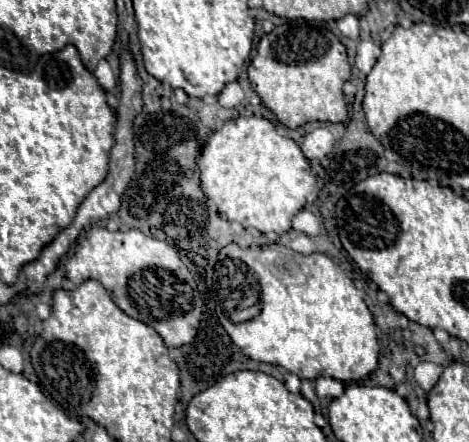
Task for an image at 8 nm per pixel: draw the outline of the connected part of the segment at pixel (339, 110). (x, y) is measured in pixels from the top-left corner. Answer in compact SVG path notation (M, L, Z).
M297 21L275 27L259 41L247 73L263 105L289 129L297 129L307 121L341 123L347 119L343 83L351 77L351 63L345 45L327 29L301 25Z

